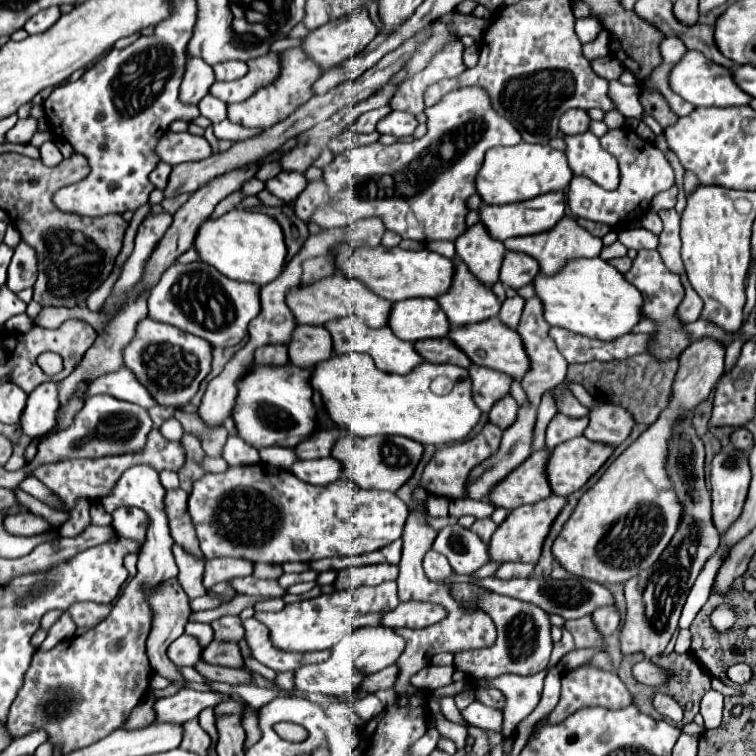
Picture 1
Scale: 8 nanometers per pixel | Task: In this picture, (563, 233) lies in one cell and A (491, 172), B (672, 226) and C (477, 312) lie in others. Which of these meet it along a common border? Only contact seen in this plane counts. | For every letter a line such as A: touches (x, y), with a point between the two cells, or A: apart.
A: apart
B: apart
C: apart

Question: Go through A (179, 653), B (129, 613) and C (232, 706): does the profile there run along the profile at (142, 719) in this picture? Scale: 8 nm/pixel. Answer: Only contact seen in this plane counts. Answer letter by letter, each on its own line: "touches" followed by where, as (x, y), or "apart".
A: apart
B: touches (132, 710)
C: apart

